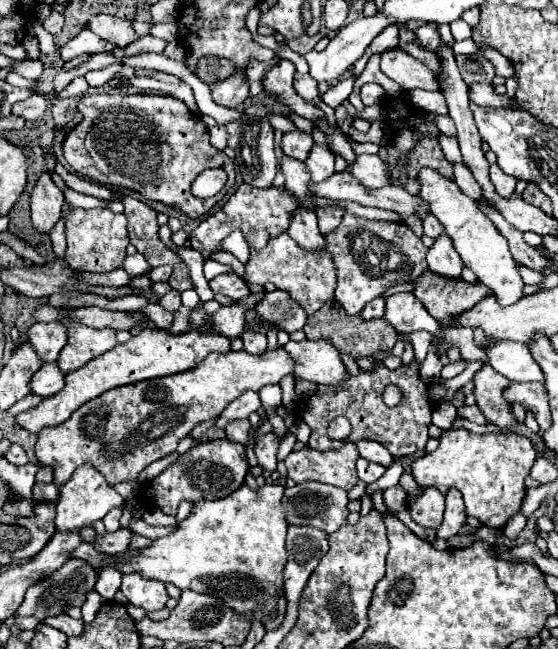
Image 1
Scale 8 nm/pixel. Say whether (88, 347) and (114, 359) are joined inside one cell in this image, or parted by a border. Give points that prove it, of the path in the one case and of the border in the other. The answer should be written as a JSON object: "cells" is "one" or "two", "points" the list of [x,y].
{"cells":"two","points":[[65,375],[82,368],[89,360],[105,354],[111,348],[116,348],[118,343]]}

